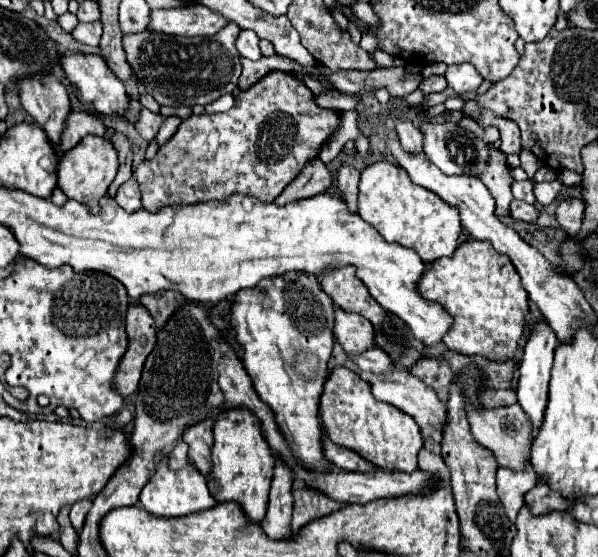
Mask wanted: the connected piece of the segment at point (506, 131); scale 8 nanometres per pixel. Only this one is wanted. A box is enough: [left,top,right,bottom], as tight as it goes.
[481,112,519,154]

